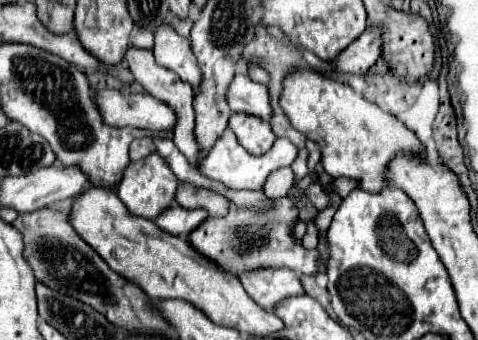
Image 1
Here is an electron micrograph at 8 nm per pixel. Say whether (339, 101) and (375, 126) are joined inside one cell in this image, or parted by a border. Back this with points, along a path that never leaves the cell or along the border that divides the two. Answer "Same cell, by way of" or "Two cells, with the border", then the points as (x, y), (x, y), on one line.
Same cell, by way of (371, 122)

